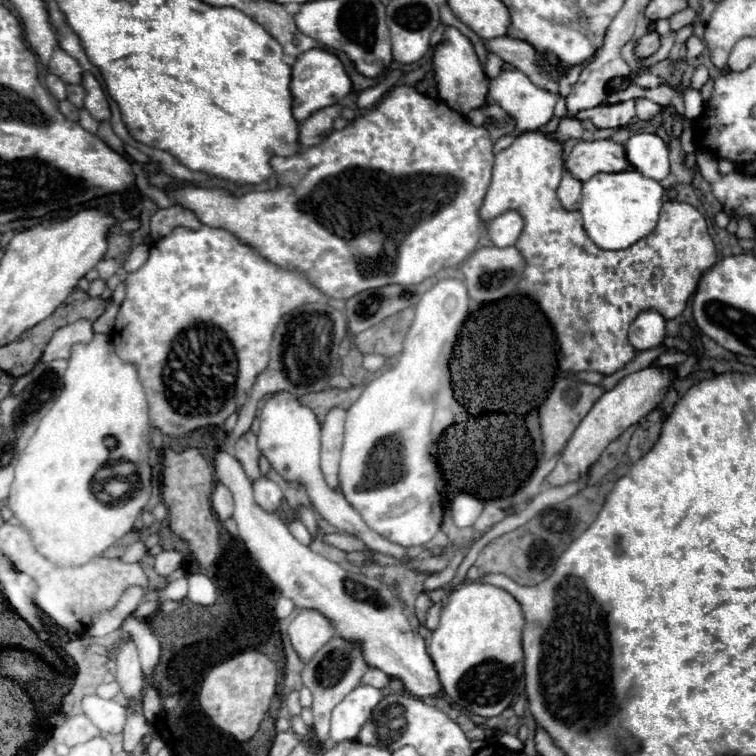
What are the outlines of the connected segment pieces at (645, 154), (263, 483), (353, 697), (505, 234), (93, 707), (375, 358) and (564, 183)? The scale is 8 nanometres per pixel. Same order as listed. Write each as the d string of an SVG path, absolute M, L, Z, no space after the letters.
M639 132L625 142L627 160L647 178L663 180L669 174L669 150L657 134Z
M267 476L253 480L253 494L255 494L255 502L269 512L275 512L283 500L283 492L279 484L269 480Z
M357 686L349 692L331 714L331 732L329 738L333 742L353 740L363 724L369 720L373 708L379 704L381 692L373 686Z
M509 210L509 212L497 216L489 224L487 234L495 246L507 248L507 246L513 246L517 242L521 230L523 230L523 218L515 210Z
M85 702L85 712L97 722L103 734L119 734L125 724L125 708L115 702Z
M369 354L363 358L363 368L369 370L369 372L379 372L383 366L385 366L387 358L385 356L379 356L379 354Z
M563 172L563 180L561 180L561 186L559 186L559 190L557 190L557 196L559 196L561 204L563 204L567 210L579 210L581 186L583 186L583 182L577 180L571 172Z

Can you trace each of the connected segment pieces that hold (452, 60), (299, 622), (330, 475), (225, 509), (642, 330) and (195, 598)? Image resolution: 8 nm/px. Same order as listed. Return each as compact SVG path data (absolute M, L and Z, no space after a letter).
M447 26L447 30L443 34L443 42L439 46L435 46L433 70L435 70L439 98L445 104L449 104L449 108L467 116L471 110L481 108L485 104L487 90L489 90L489 78L483 72L483 64L477 60L473 44L457 28Z
M301 610L291 620L287 634L301 662L307 664L333 638L333 628L329 628L329 620L319 612Z
M339 406L331 408L323 422L321 470L331 488L337 488L337 464L339 464L339 456L341 456L343 422L345 422L345 410Z
M217 484L215 490L225 490L225 492L213 492L213 508L219 516L221 522L225 522L227 518L231 518L231 512L233 512L233 496L229 492L229 488L225 484Z
M643 310L629 328L629 342L641 352L657 348L665 338L665 318L657 310Z
M191 574L189 576L189 594L187 598L195 604L203 604L209 606L215 602L217 598L217 590L215 584L211 582L211 578L207 578L205 574Z

